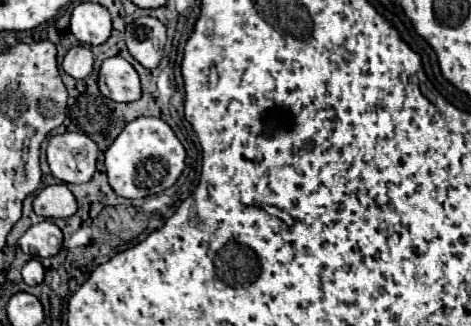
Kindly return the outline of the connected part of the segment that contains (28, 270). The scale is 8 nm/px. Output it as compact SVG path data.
M31 259L31 261L23 267L21 275L23 275L23 281L25 281L27 285L39 285L39 283L43 283L45 269L43 269L43 265L41 265L37 259Z

